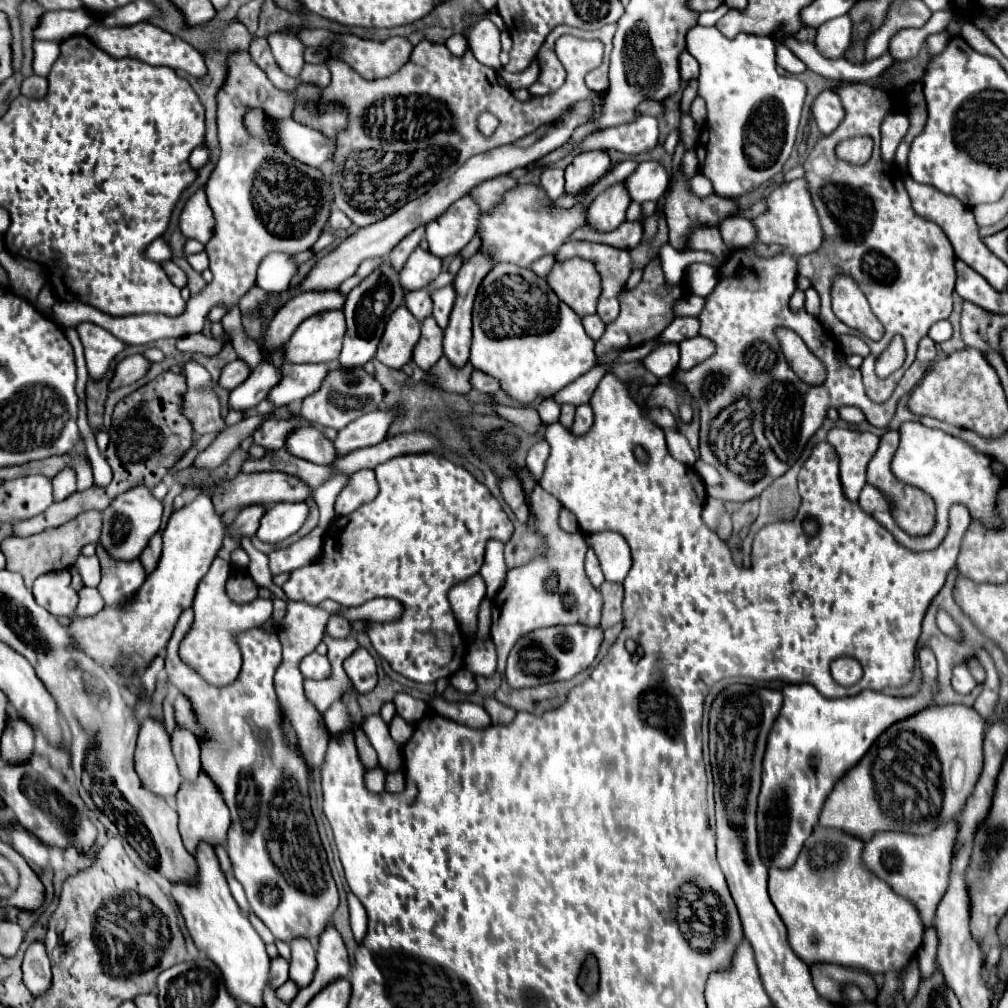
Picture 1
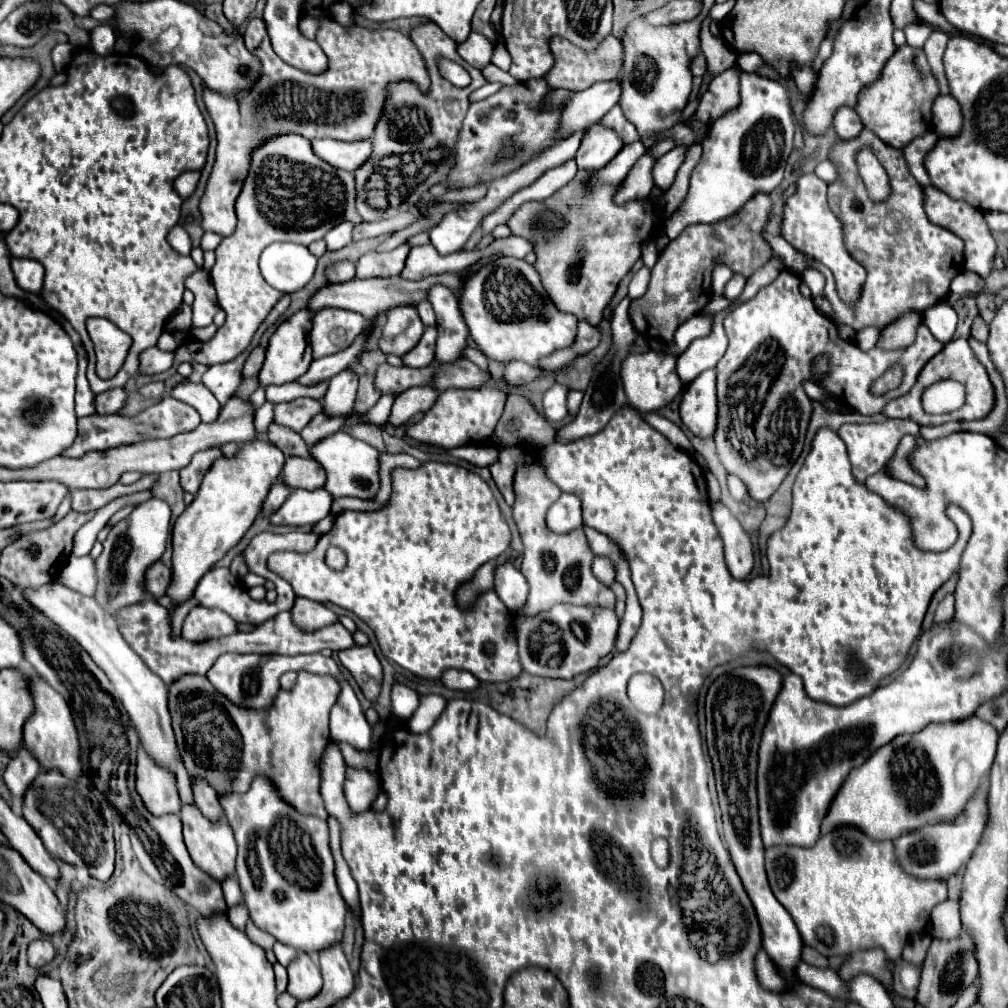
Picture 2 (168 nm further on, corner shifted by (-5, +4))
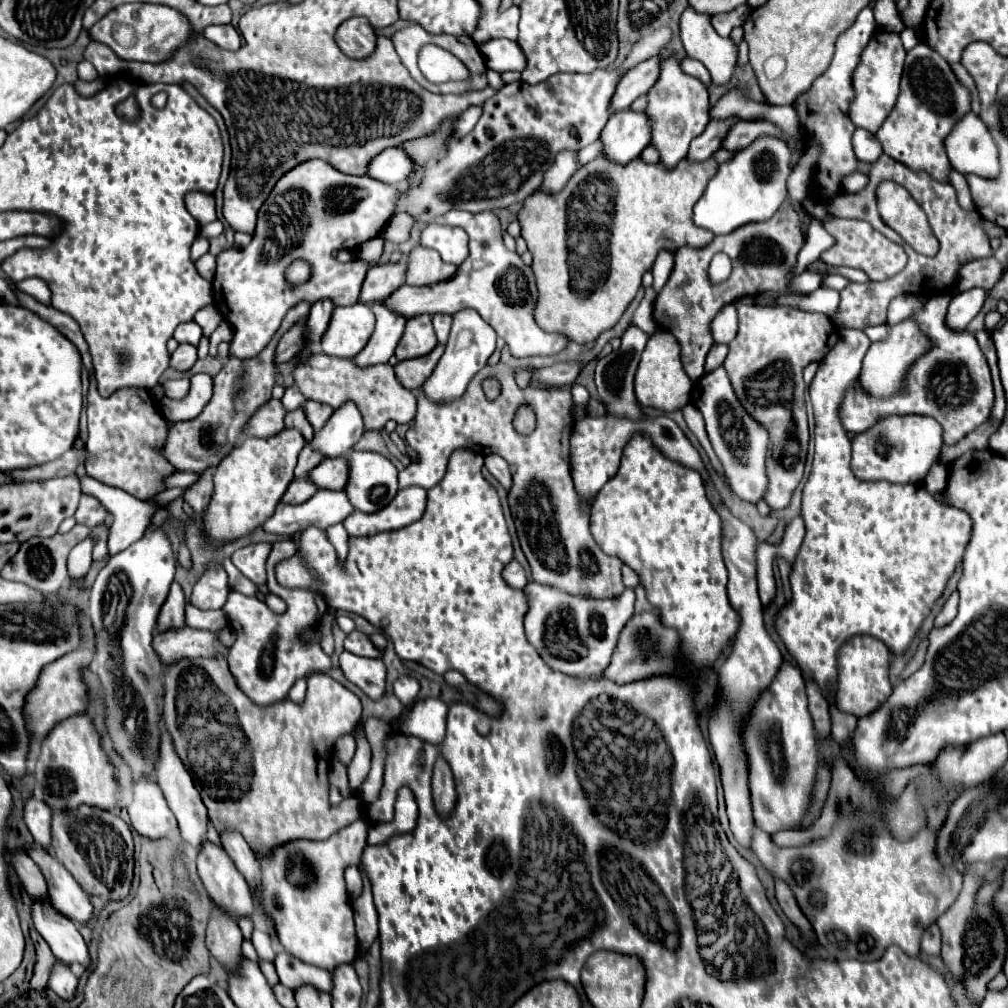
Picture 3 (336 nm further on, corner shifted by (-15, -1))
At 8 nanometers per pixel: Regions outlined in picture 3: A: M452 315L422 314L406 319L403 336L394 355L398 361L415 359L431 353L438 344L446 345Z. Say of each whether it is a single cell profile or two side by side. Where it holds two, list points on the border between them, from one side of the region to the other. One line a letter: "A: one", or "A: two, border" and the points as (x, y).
A: two, border (432, 315), (431, 324), (438, 343)

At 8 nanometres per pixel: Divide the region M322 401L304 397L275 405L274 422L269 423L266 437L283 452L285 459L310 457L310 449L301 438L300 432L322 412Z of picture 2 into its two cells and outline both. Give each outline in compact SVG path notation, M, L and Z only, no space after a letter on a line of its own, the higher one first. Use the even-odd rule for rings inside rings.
M299 397L290 402L276 404L274 421L276 424L292 428L294 432L300 433L314 416L322 412L322 408L322 401L311 397Z
M275 421L269 423L266 437L271 444L274 444L283 452L285 459L291 457L310 457L310 449L301 438L300 433L294 432L292 428L288 428Z

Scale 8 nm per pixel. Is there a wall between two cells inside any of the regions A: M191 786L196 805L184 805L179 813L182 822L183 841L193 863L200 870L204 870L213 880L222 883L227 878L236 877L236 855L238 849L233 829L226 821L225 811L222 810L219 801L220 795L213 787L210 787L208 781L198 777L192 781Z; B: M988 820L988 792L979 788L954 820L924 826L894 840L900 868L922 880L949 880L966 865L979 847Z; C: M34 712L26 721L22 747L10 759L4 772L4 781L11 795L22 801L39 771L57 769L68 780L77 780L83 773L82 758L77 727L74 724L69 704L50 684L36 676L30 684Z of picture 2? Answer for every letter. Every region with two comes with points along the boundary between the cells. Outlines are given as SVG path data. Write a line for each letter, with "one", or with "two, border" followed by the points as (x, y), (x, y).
A: two, border (196, 805), (208, 819), (214, 822), (217, 820), (225, 821)
B: one
C: two, border (22, 746), (29, 752), (42, 770)

